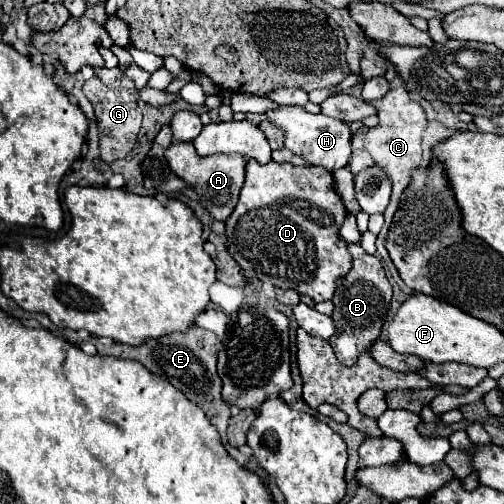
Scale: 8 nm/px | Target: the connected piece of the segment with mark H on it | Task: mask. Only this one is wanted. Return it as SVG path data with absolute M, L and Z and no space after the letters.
M281 105L277 111L267 113L269 121L285 129L285 147L303 157L309 165L325 167L327 171L337 171L349 163L351 157L351 131L349 127L333 117L327 117L323 113L313 115L307 113L299 105Z

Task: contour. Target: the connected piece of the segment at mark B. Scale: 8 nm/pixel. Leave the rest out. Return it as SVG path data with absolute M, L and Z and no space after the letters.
M347 245L347 249L353 257L353 267L343 277L343 287L339 287L333 297L333 303L335 303L333 319L335 319L339 333L335 337L331 337L329 343L331 343L337 359L343 365L353 365L357 361L357 357L361 353L369 351L371 343L375 339L379 339L379 331L387 317L387 309L389 309L389 301L391 301L391 285L385 277L383 265L379 263L379 259L375 255L365 253L365 249L361 245Z

